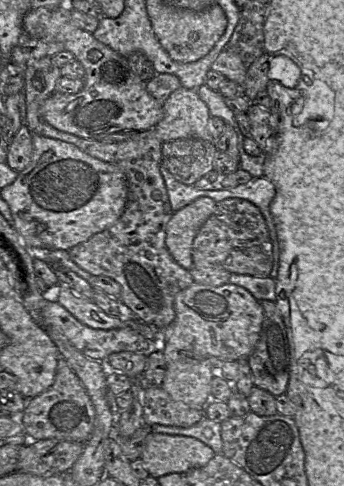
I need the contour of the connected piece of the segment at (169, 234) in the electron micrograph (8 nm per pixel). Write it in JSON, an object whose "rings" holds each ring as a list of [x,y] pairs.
{"rings":[[[199,197],[175,211],[166,227],[166,247],[183,268],[193,267],[192,245],[201,226],[213,214],[217,202],[210,197]]]}

